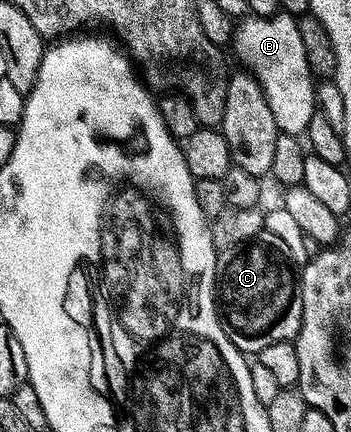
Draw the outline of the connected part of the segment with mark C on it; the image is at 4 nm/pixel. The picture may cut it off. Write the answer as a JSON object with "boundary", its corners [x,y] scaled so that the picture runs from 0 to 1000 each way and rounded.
{"boundary":[[[769,539],[752,542],[718,563],[695,563],[638,588],[624,604],[618,639],[618,699],[624,704],[624,741],[635,748],[641,771],[664,799],[715,826],[738,826],[749,810],[778,799],[832,794],[849,785],[863,750],[863,688],[846,637],[829,630],[832,611],[783,569],[795,553]]]}

